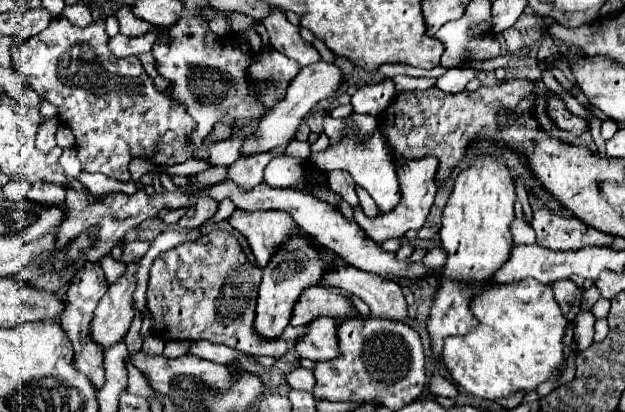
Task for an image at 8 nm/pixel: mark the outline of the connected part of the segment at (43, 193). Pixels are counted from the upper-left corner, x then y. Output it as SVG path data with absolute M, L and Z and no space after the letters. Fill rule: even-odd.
M36 182L30 188L26 198L36 204L42 204L42 206L60 206L64 200L64 194L66 194L66 188L62 188L62 186L56 186L50 182Z

